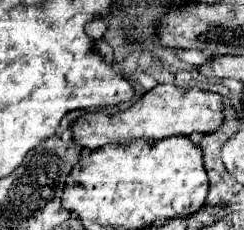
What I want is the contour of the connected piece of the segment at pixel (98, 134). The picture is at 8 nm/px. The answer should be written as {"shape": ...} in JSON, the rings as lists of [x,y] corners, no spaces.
{"shape":[[[155,85],[147,91],[135,105],[117,115],[103,113],[85,113],[71,127],[73,141],[89,151],[101,149],[109,143],[127,145],[133,139],[145,139],[149,143],[173,137],[173,135],[191,135],[191,133],[213,133],[221,127],[223,121],[223,105],[217,93],[201,91],[197,87],[175,87],[175,85]]]}

